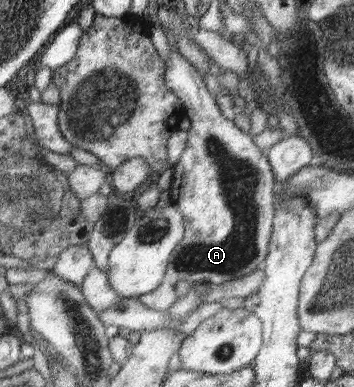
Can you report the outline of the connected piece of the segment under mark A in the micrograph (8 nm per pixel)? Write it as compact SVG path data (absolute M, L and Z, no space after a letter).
M171 47L166 61L166 83L175 95L178 95L186 104L187 117L191 127L188 130L185 151L179 162L173 166L173 179L169 187L170 201L182 212L185 221L186 233L177 249L173 251L169 269L162 280L162 286L150 294L138 297L138 300L147 308L155 311L166 311L174 302L175 288L179 281L203 283L205 285L223 284L233 279L243 278L262 266L269 253L270 241L274 231L274 219L277 217L275 207L275 184L269 157L254 143L251 135L241 131L233 120L223 117L219 111L213 93L205 87L201 73L177 49Z

